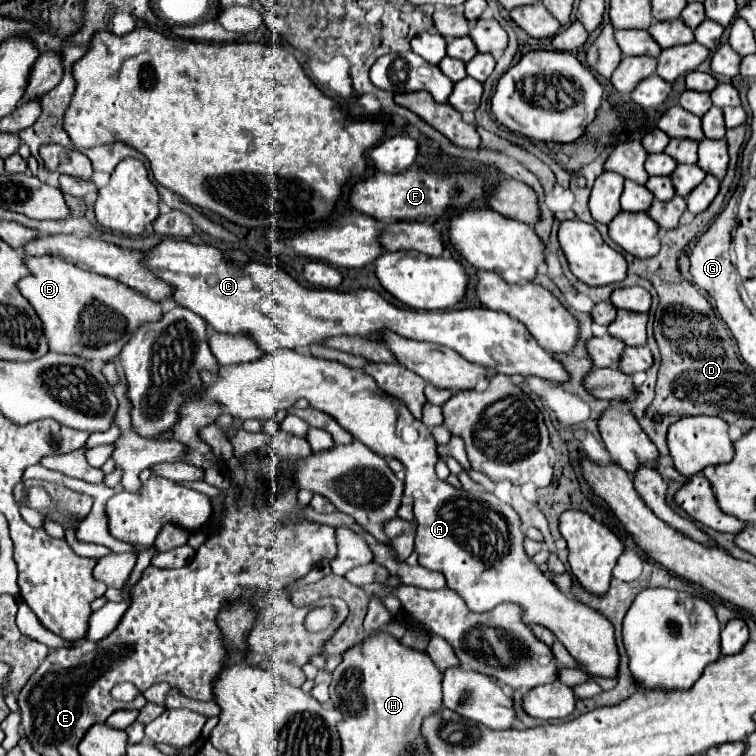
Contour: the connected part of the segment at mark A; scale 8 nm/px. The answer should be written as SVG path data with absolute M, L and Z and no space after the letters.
M276 350L272 354L264 354L262 358L240 364L240 366L220 366L216 374L204 374L204 382L208 382L208 394L200 398L200 402L184 402L184 414L180 414L180 422L176 422L176 438L178 442L184 442L188 450L188 464L198 468L210 468L216 458L210 452L210 448L198 438L198 430L210 422L214 422L222 414L232 414L234 418L242 420L260 420L266 422L274 416L278 410L288 410L294 406L298 398L308 398L310 406L316 410L324 410L326 414L334 416L342 428L346 428L356 440L364 442L368 448L372 448L380 456L394 456L398 458L406 468L406 494L414 498L414 518L418 522L416 530L416 552L418 562L422 566L428 566L430 570L440 570L446 576L448 588L456 590L470 610L474 612L486 612L492 610L500 602L516 602L524 608L524 622L526 624L542 624L554 632L554 636L564 644L564 648L584 664L584 672L592 676L604 676L604 678L616 678L616 666L620 666L620 654L614 640L612 622L604 618L604 614L596 614L590 606L584 606L582 602L566 596L560 592L560 588L540 572L540 568L530 560L530 556L524 552L524 532L522 522L516 510L512 510L510 504L498 500L490 492L466 492L450 486L448 482L440 480L434 472L434 464L438 460L436 454L436 440L432 438L432 432L428 426L424 426L422 420L412 418L410 410L400 402L398 398L392 398L390 394L384 394L376 382L364 374L362 370L346 368L340 362L322 360L314 356L304 356L294 350Z

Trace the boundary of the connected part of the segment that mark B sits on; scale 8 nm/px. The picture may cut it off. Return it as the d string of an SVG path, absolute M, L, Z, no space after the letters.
M24 258L24 264L30 274L18 282L18 290L42 320L44 336L54 352L108 362L120 354L122 346L142 322L156 322L162 314L158 302L130 286L80 270L60 258Z

